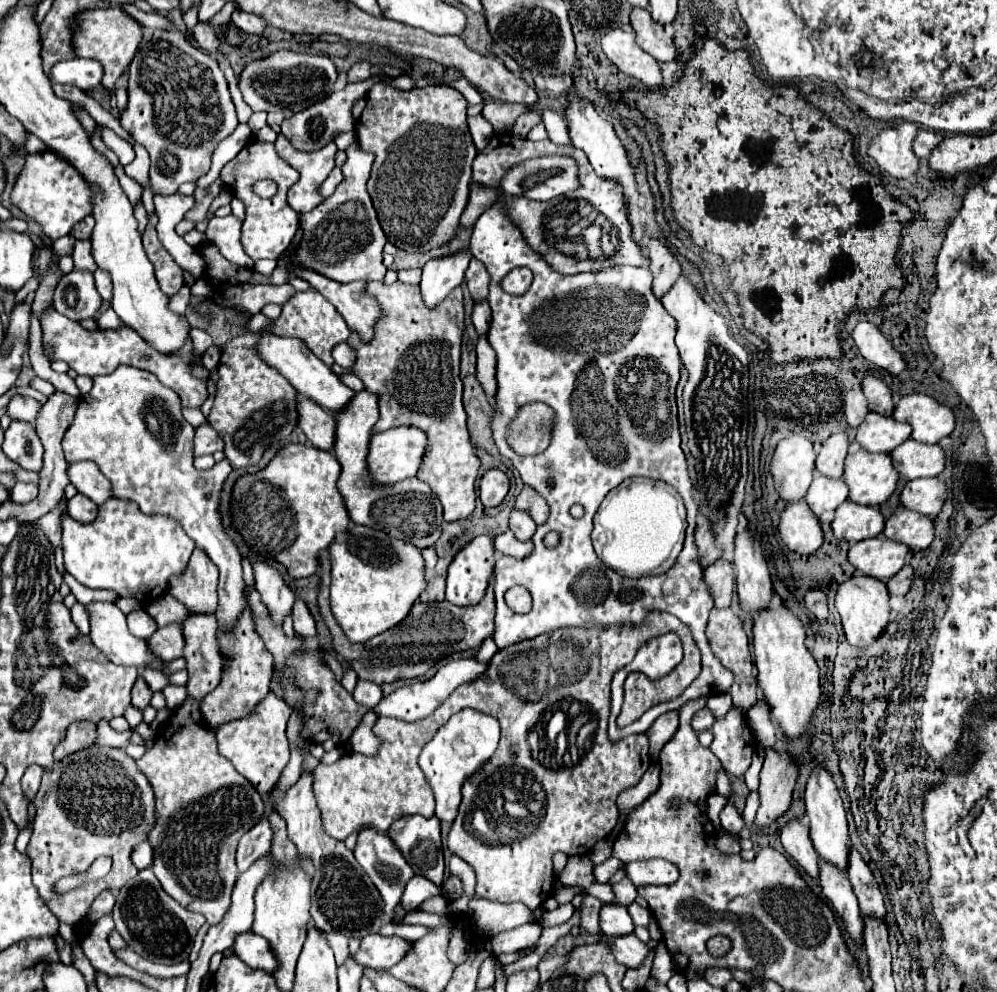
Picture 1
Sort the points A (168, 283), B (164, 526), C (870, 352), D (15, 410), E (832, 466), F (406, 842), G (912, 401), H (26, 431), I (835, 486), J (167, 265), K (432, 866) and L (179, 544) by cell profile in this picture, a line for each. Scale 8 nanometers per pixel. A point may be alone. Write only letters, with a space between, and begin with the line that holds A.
A J
B L
C
D
E
F K
G
H
I

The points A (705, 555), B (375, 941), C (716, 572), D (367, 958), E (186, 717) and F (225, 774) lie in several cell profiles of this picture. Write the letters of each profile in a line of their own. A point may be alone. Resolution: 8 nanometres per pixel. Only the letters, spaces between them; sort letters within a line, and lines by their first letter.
A
B D
C
E F

